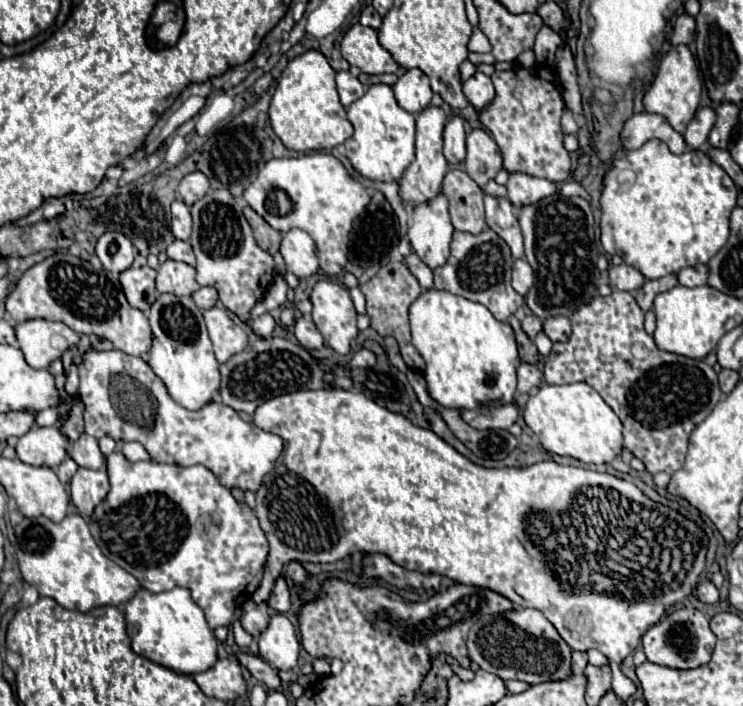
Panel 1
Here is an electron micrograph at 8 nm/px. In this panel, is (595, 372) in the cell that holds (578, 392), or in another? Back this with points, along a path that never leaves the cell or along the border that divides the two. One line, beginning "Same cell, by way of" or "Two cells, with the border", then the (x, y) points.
Two cells, with the border (544, 382), (551, 385), (581, 382), (593, 387), (621, 420), (623, 424), (624, 448)

